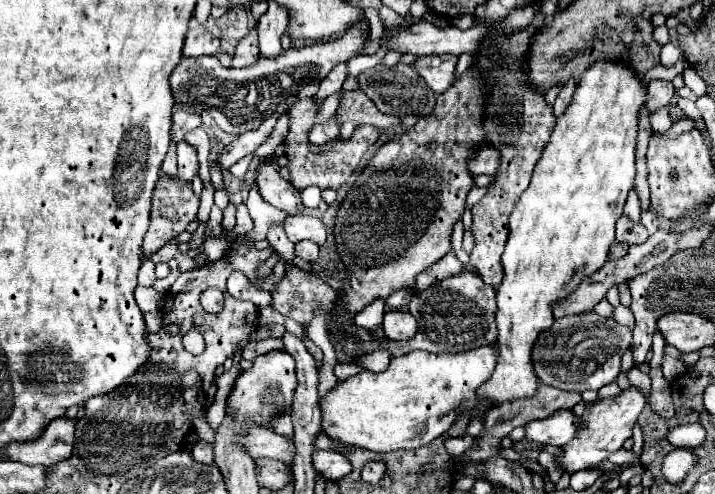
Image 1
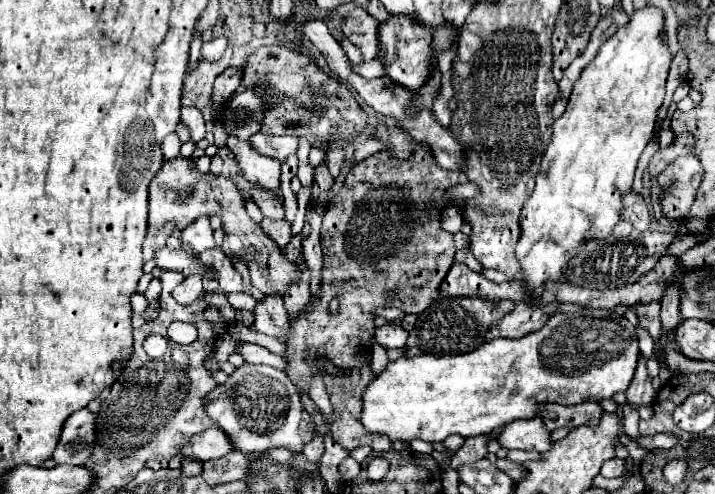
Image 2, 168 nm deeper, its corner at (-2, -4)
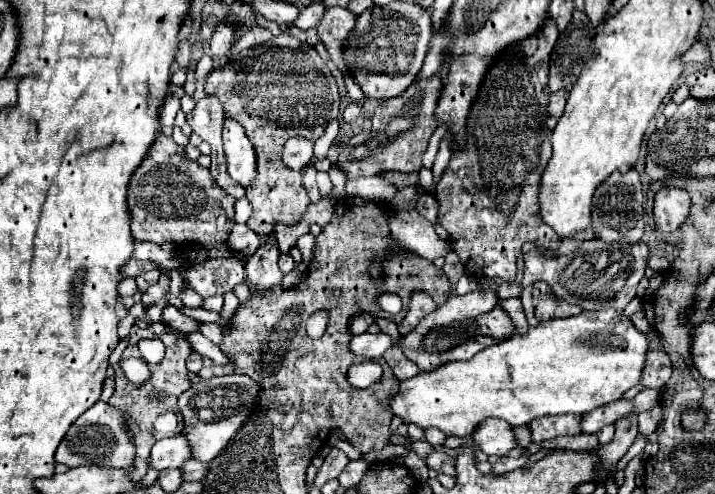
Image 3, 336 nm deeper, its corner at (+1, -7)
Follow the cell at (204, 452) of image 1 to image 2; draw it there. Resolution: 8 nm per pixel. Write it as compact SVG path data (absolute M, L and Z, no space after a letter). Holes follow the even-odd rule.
M188 458L182 462L182 472L184 472L184 476L198 476L198 474L202 474L202 462Z

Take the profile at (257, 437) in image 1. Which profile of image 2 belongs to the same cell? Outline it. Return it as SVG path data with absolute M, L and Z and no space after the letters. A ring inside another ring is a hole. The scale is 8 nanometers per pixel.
M210 426L208 430L204 430L198 436L192 436L188 444L184 444L182 454L184 456L192 456L196 460L212 460L212 458L222 458L226 454L234 452L232 440L226 432L220 430L220 426Z

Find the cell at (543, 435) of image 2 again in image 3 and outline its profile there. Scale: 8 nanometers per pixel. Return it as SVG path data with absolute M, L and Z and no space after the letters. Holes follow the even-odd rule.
M485 419L471 437L485 455L505 455L517 447L513 431L503 419Z

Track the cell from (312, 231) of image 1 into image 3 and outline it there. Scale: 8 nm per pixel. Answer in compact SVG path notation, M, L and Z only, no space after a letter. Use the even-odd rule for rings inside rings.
M235 225L229 233L227 245L231 247L231 251L235 251L237 257L241 257L241 255L251 257L253 251L257 249L257 243L261 243L261 239L263 239L263 235L257 235L247 225Z

